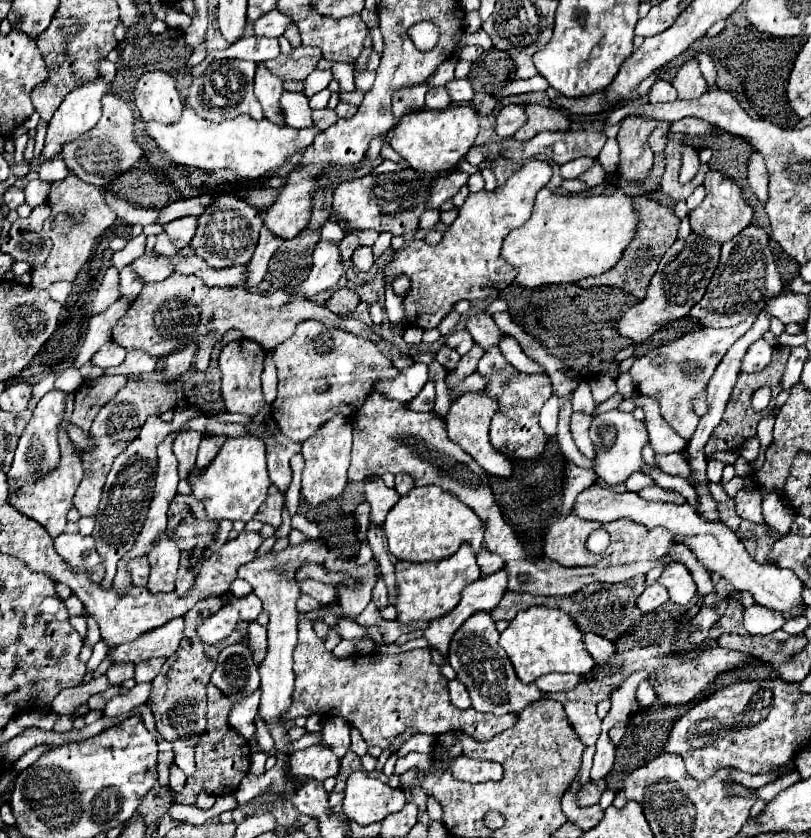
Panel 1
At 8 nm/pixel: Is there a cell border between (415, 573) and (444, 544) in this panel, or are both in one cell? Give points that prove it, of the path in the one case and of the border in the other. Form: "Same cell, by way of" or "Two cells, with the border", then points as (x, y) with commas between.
Two cells, with the border (398, 561), (418, 563), (441, 561), (454, 556), (457, 550), (465, 544), (470, 544), (477, 554)

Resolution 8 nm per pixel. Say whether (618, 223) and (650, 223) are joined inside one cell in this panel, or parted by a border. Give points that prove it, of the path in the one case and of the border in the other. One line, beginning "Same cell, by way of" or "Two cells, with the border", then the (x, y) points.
Two cells, with the border (576, 283), (588, 277), (600, 276), (614, 268), (621, 261), (625, 250), (636, 238), (636, 231), (640, 222), (638, 209), (634, 205), (634, 198)

